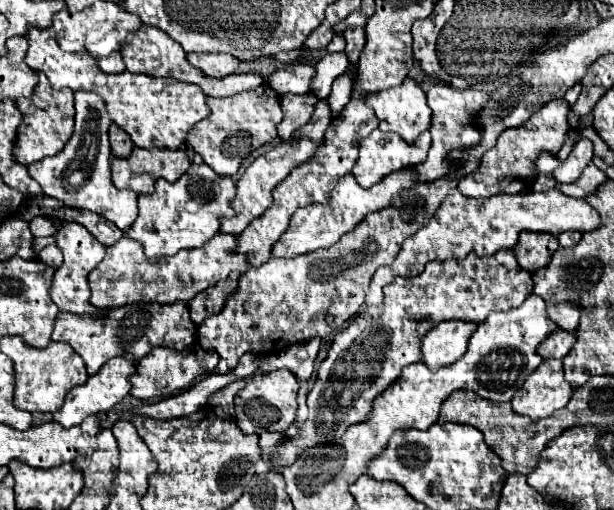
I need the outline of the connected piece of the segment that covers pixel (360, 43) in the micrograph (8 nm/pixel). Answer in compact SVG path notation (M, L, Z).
M349 28L343 32L345 40L347 40L347 48L345 48L345 54L351 62L351 66L357 64L359 60L359 54L361 54L361 48L365 46L365 30L363 28Z

